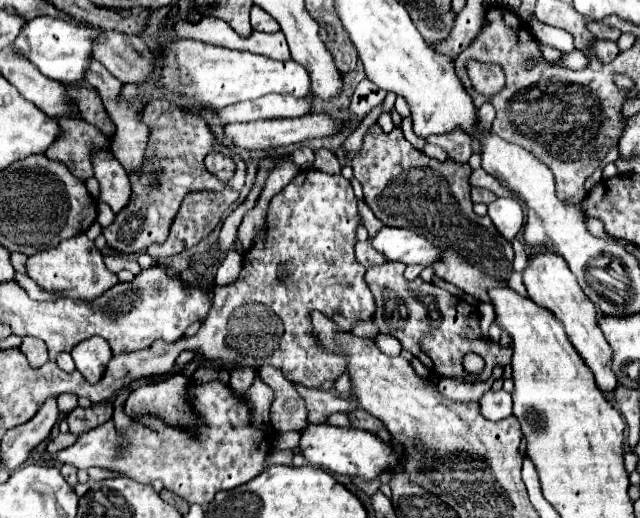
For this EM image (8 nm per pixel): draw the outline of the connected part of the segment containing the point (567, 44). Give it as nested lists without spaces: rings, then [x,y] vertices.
[[[532,18],[532,20],[528,22],[528,30],[530,30],[530,34],[532,34],[536,40],[540,40],[540,42],[544,42],[544,44],[548,44],[548,46],[554,46],[554,48],[560,50],[560,52],[572,52],[572,50],[574,50],[572,36],[570,36],[568,32],[560,30],[560,28],[552,28],[552,26],[542,24],[540,20]]]

